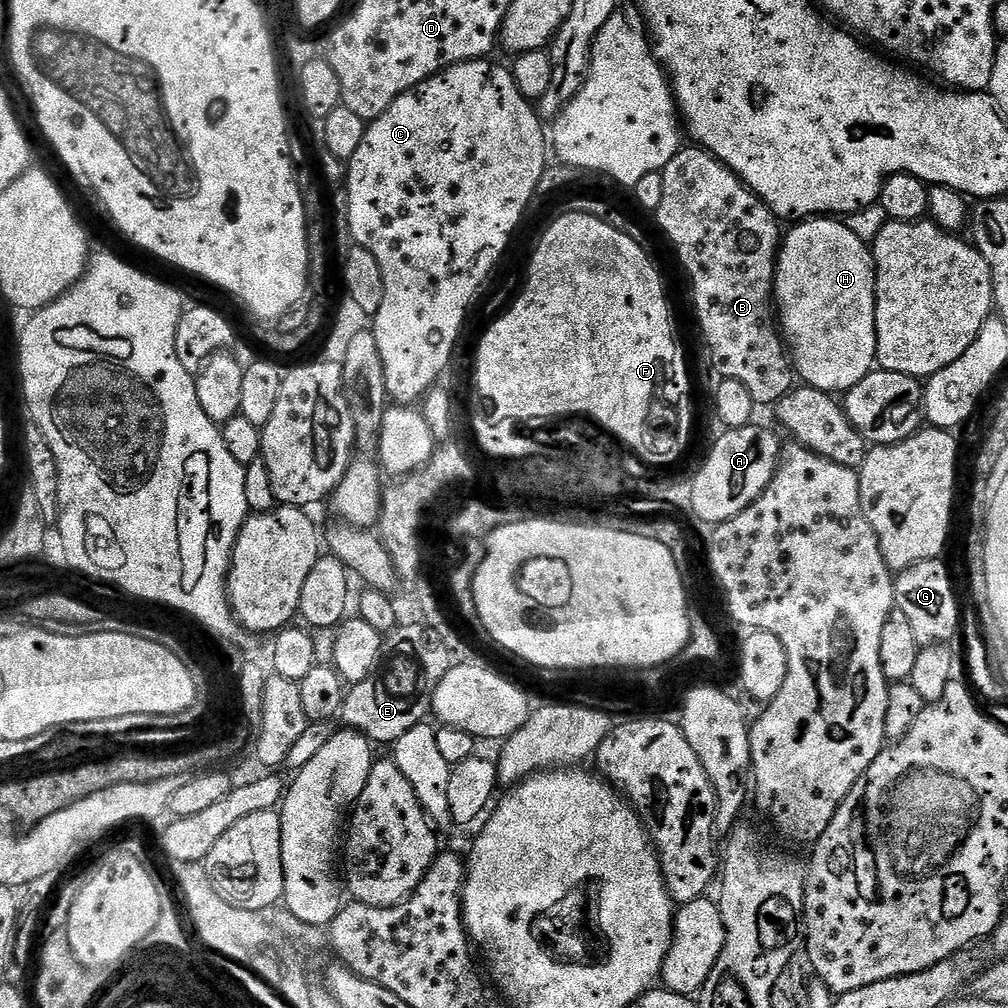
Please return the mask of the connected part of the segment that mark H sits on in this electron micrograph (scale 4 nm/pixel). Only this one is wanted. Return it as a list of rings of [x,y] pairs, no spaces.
[[[804,218],[792,229],[785,231],[782,236],[782,243],[776,258],[776,282],[774,285],[774,304],[778,309],[778,324],[782,329],[783,339],[790,353],[790,359],[794,365],[794,372],[800,376],[805,385],[809,388],[817,388],[823,392],[843,394],[851,390],[862,378],[873,371],[876,364],[876,264],[872,260],[872,249],[862,238],[854,234],[844,222],[836,218]]]

